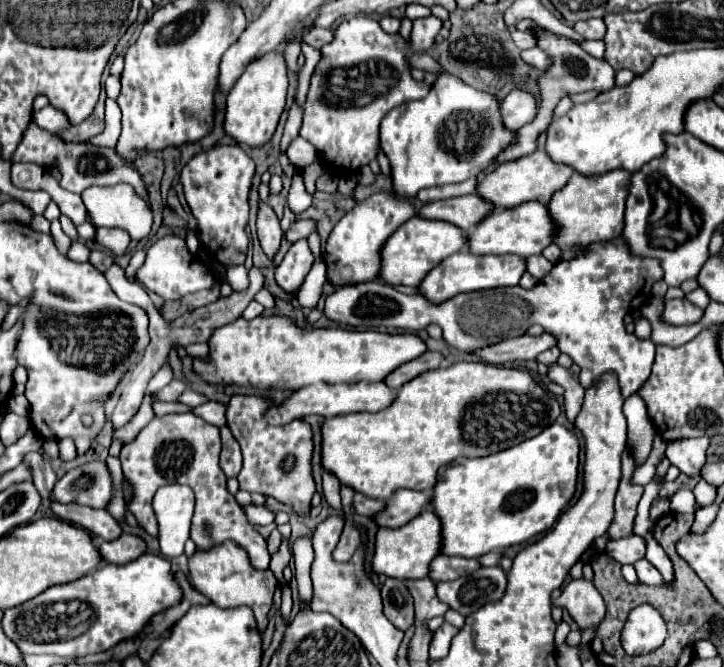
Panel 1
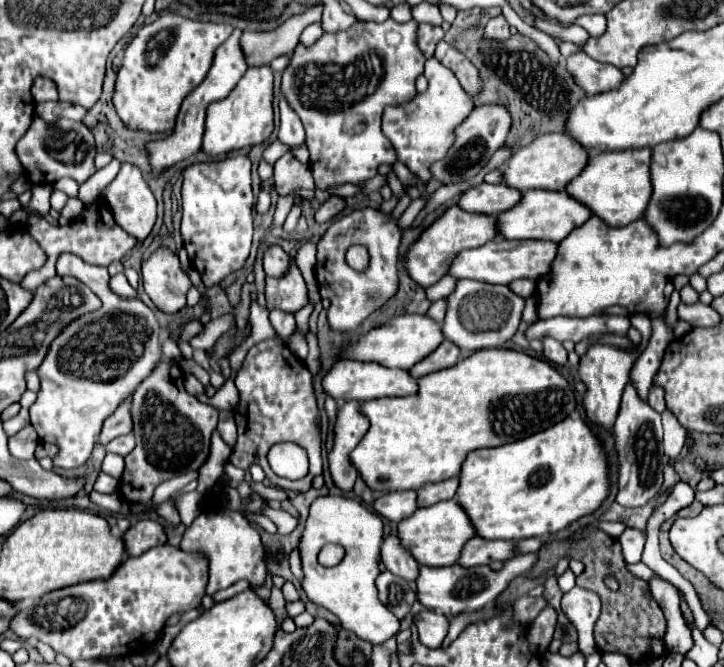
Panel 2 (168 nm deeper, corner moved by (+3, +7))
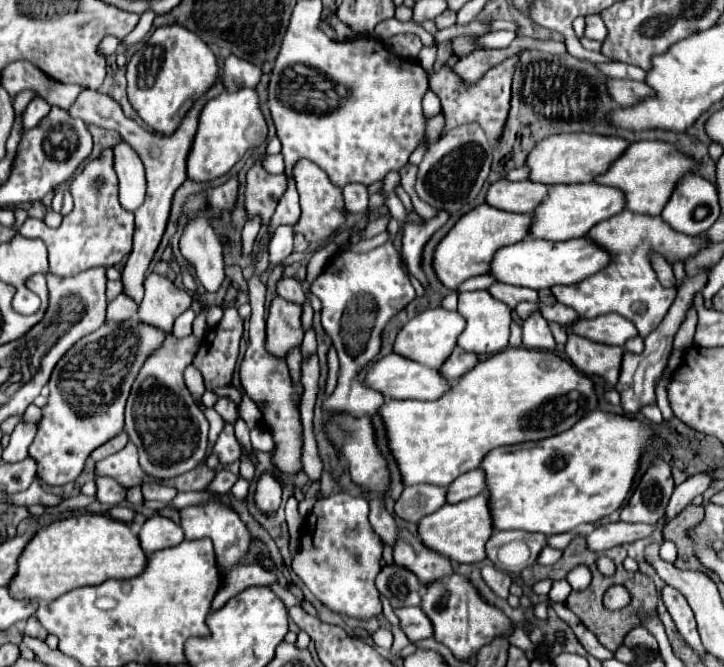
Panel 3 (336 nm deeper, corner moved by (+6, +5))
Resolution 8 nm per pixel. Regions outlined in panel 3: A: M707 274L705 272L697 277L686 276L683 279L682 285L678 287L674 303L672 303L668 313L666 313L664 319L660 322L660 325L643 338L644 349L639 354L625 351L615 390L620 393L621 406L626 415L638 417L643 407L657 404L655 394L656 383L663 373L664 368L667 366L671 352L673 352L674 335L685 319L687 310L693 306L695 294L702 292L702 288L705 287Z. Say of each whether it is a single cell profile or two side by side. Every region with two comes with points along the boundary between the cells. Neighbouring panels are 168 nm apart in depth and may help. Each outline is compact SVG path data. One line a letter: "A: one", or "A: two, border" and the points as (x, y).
A: one

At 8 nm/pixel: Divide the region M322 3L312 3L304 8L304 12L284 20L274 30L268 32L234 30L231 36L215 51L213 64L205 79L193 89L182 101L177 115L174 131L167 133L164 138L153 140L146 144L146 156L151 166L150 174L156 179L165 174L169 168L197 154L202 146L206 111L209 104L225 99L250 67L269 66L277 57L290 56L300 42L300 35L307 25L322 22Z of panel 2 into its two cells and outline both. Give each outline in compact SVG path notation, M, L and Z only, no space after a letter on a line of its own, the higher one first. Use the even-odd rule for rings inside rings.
M312 3L304 8L304 12L284 20L274 30L242 33L239 45L247 68L269 66L277 57L290 56L300 42L303 29L322 22L322 11L322 3Z
M234 30L231 36L215 51L213 64L209 68L204 81L182 101L174 131L167 133L164 138L153 140L146 144L146 156L148 156L148 162L151 166L150 174L152 174L154 179L164 175L165 171L174 165L197 154L201 149L206 111L209 104L225 99L235 89L237 82L242 79L245 72L247 72L246 61L239 45L241 34L241 30Z

